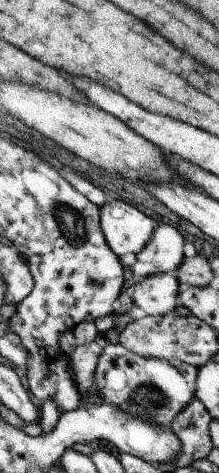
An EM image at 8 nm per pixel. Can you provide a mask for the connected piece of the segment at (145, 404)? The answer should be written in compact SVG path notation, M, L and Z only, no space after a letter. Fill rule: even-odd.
M118 343L103 348L94 372L94 383L103 395L100 399L102 403L116 405L130 417L152 423L154 427L162 425L169 430L177 416L194 399L188 379L167 359L141 356Z

